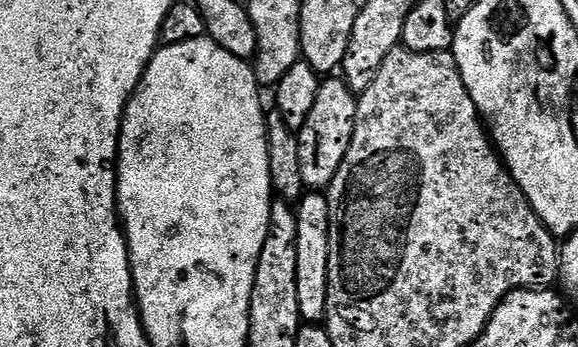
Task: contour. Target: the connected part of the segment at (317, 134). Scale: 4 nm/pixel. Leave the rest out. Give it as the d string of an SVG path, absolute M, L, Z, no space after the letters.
M326 77L321 80L316 93L316 105L312 105L312 113L308 113L308 121L296 132L300 145L300 177L304 177L307 189L326 189L336 177L340 165L344 161L344 153L348 153L348 145L354 132L354 118L358 108L358 96L348 89L345 79Z

